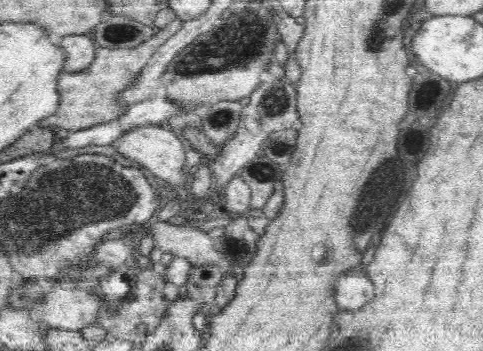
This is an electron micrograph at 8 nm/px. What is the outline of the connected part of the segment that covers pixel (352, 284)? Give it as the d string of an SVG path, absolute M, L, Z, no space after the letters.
M358 268L337 280L334 301L340 311L362 311L374 298L374 286Z

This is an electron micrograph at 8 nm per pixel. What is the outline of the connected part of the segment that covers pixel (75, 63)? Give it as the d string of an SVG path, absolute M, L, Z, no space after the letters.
M91 33L70 34L61 40L61 44L69 52L68 62L65 64L66 73L86 70L94 62L99 48Z

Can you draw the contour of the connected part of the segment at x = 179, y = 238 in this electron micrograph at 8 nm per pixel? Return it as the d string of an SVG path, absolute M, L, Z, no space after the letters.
M237 217L224 227L224 234L213 239L201 231L195 224L172 225L164 221L152 222L152 231L155 246L164 253L171 252L174 256L182 256L190 260L194 267L213 266L217 271L224 274L241 275L253 259L258 248L260 234L252 231L248 225L247 217Z

